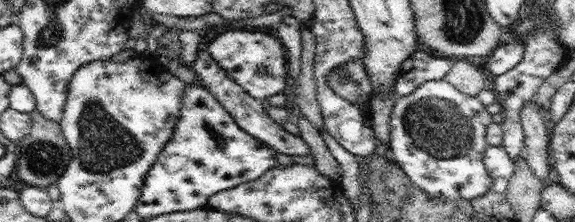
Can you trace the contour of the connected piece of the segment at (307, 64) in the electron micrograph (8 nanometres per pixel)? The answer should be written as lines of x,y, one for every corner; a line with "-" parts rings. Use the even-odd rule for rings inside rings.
311,19
301,24
302,55
300,73
298,76
298,92
295,104
300,108
300,114
306,116
320,132
323,128
322,112
317,100
317,89
314,73
316,59
316,40
311,28

